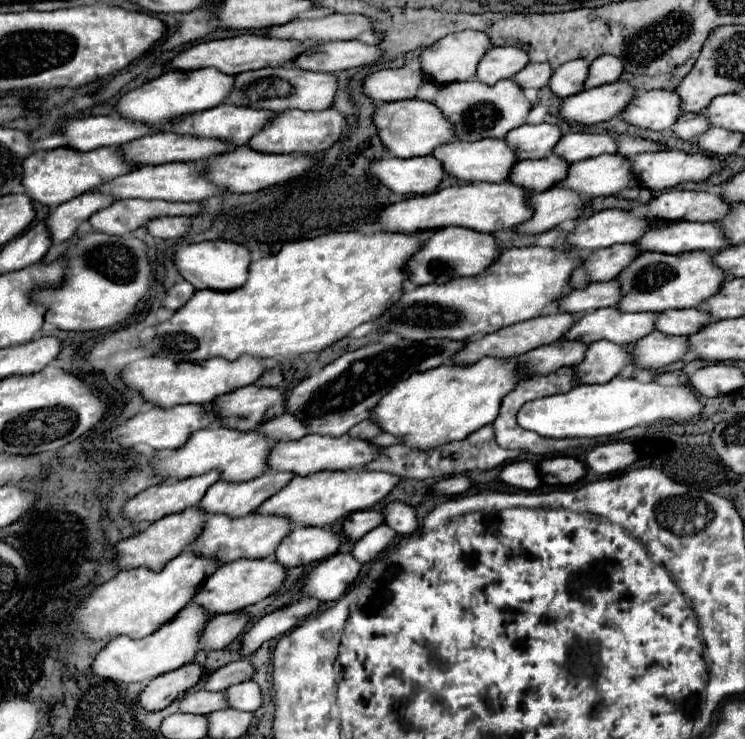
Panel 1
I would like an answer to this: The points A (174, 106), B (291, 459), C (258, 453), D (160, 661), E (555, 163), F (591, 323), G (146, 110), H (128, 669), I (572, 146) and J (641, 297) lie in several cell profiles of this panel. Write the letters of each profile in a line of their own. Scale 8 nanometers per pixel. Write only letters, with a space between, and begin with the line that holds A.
A G
B
C
D H
E
F
I
J

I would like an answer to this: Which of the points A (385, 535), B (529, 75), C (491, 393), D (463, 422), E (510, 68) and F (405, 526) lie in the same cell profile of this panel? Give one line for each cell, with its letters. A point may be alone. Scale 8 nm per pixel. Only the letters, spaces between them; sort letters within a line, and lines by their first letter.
A
B
C D
E
F

